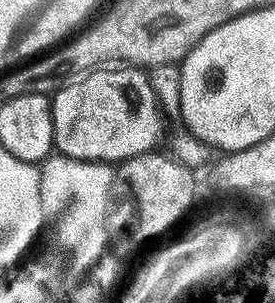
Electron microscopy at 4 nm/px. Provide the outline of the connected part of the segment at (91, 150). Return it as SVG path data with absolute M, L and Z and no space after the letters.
M122 64L120 67L98 67L84 75L77 77L62 86L52 94L51 104L53 107L53 147L58 154L69 156L71 159L104 161L110 163L120 163L127 161L135 155L152 153L158 148L161 136L165 133L166 114L162 110L162 104L159 102L155 91L152 89L152 83L149 81L149 73L144 68L138 68L135 64Z

